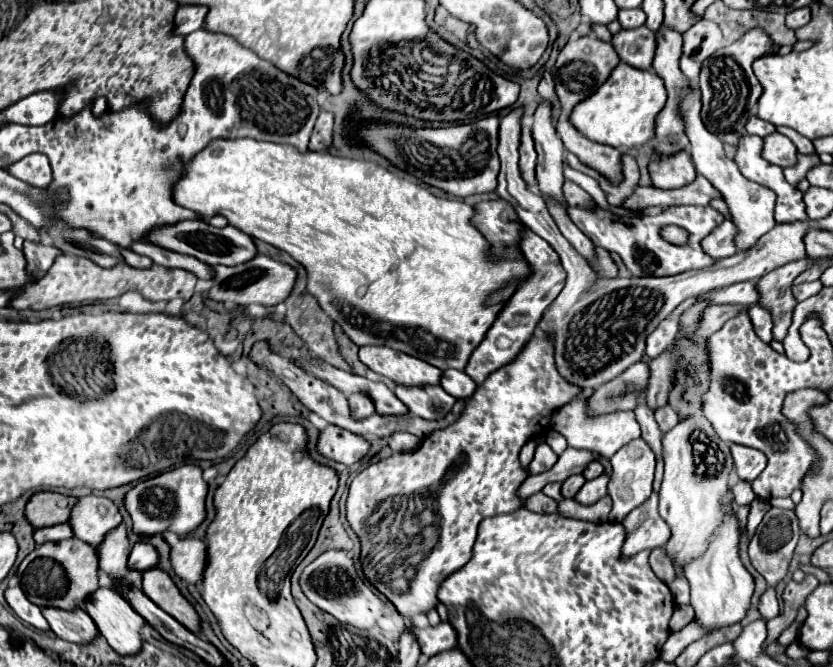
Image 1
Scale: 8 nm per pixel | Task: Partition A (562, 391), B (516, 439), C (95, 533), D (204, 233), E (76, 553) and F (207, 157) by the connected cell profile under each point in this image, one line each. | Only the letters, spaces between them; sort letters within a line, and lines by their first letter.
A B
C
D
E
F

